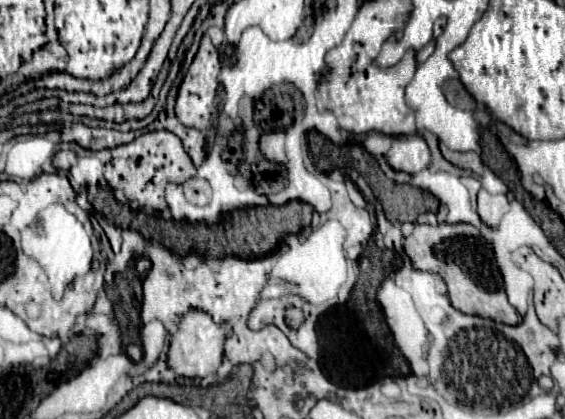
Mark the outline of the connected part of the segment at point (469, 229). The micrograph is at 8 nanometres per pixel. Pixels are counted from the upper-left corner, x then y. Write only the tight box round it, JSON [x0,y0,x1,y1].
[405,223,521,325]

